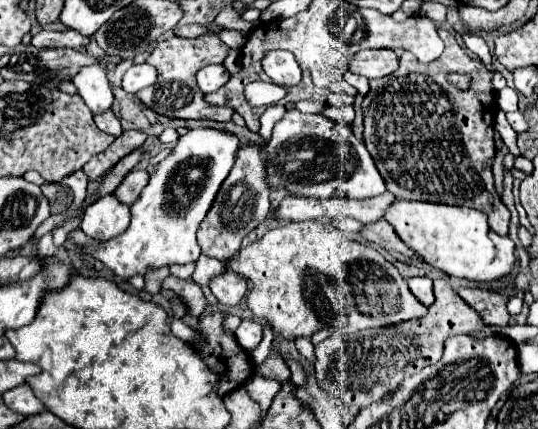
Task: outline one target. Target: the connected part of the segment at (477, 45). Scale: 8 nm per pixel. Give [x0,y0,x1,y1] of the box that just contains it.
[463,33,491,67]

